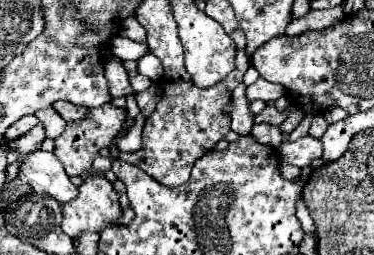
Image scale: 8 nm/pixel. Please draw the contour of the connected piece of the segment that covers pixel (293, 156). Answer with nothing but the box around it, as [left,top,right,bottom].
[278,136,322,168]

